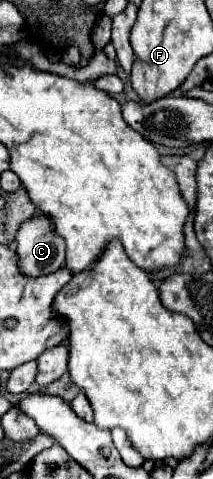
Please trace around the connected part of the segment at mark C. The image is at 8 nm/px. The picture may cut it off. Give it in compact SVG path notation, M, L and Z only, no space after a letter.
M32 217L16 231L16 255L26 277L50 275L64 267L66 243L52 231L50 219Z

